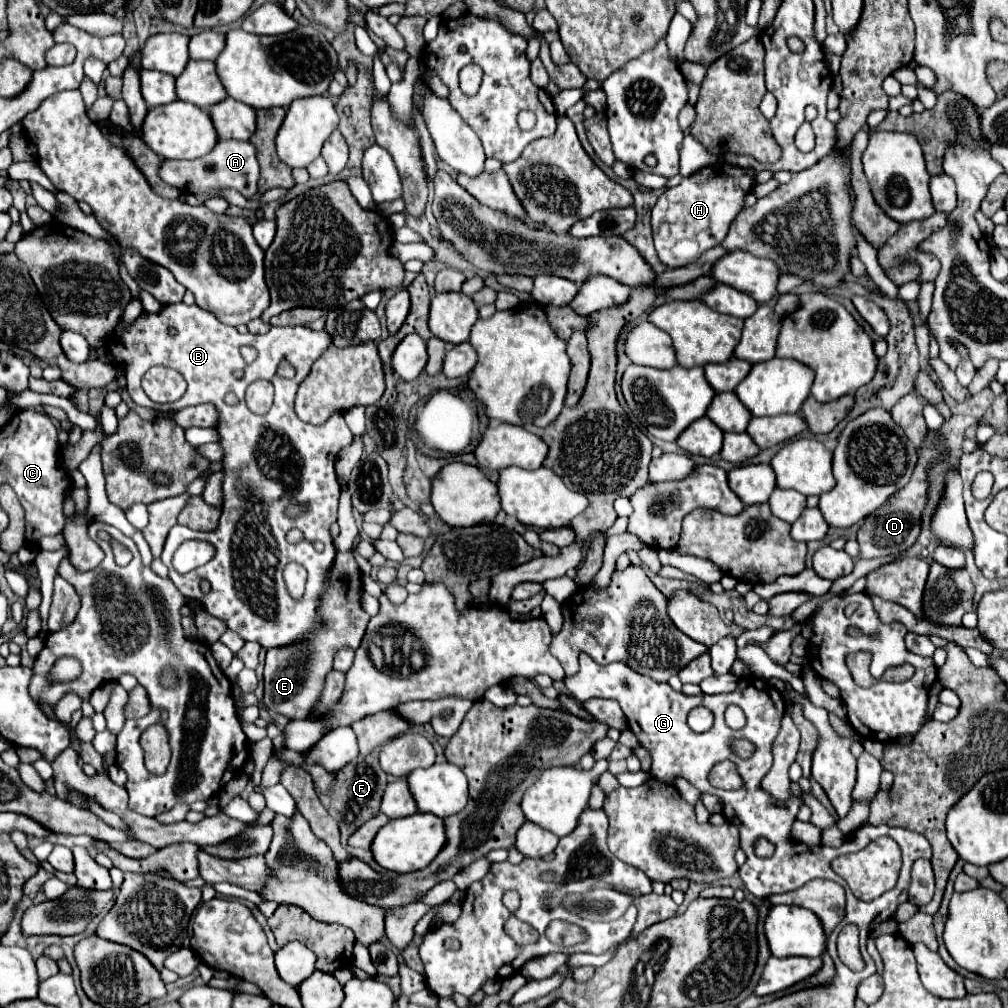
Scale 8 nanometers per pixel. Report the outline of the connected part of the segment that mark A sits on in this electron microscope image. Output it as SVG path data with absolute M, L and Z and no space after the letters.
M218 141L216 147L198 159L192 161L162 161L160 177L178 187L186 195L196 195L202 193L210 187L232 187L240 191L246 199L258 193L258 175L260 175L260 165L256 159L256 147L250 141Z

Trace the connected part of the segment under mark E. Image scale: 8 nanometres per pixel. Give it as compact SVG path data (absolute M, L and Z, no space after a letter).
M350 551L338 553L330 577L330 589L324 595L324 605L320 607L320 613L324 613L324 621L328 621L328 625L324 625L324 633L320 633L320 637L312 637L308 645L292 645L292 649L268 649L266 653L262 705L268 711L274 711L288 719L306 719L306 715L312 711L312 705L316 705L316 701L320 699L324 677L328 669L332 669L332 657L336 649L344 645L352 649L360 647L366 625L370 621L370 615L366 615L360 607L360 593L360 569L354 561L354 555Z

